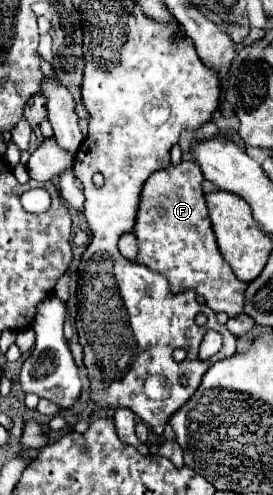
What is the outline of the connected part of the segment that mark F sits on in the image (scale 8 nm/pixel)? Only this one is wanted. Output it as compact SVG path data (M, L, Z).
M183 160L177 166L171 164L147 178L135 218L139 248L135 262L147 266L151 272L163 274L169 280L173 294L179 294L179 290L195 290L213 312L237 316L243 312L247 284L233 274L231 266L217 250L219 246L209 222L201 182L201 168L191 160Z

